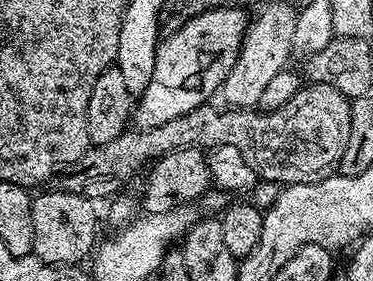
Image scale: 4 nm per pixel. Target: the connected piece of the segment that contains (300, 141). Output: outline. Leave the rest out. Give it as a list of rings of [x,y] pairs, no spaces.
[[[306,83],[287,106],[270,112],[233,107],[220,112],[213,106],[206,102],[179,118],[171,118],[171,122],[163,126],[126,130],[115,142],[90,147],[83,158],[64,173],[64,191],[94,202],[108,201],[120,193],[117,191],[136,172],[142,169],[143,172],[161,157],[180,148],[234,148],[243,154],[247,166],[251,166],[262,181],[278,186],[310,184],[326,180],[338,171],[347,150],[347,138],[351,138],[351,101],[339,94],[335,86]]]

